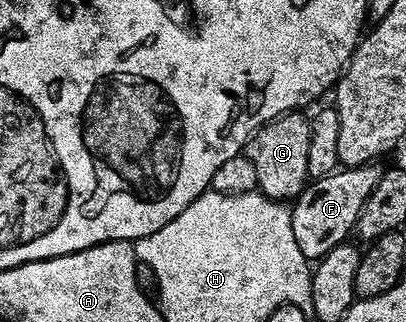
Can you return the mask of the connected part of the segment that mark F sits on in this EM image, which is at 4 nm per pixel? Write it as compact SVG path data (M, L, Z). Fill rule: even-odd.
M377 164L359 165L357 167L342 167L330 173L327 177L311 180L303 189L302 194L293 202L290 214L292 215L292 235L296 235L296 243L300 251L308 259L321 259L332 247L343 244L349 233L355 232L358 216L366 200L372 195L376 183L382 178L383 170L377 169Z

